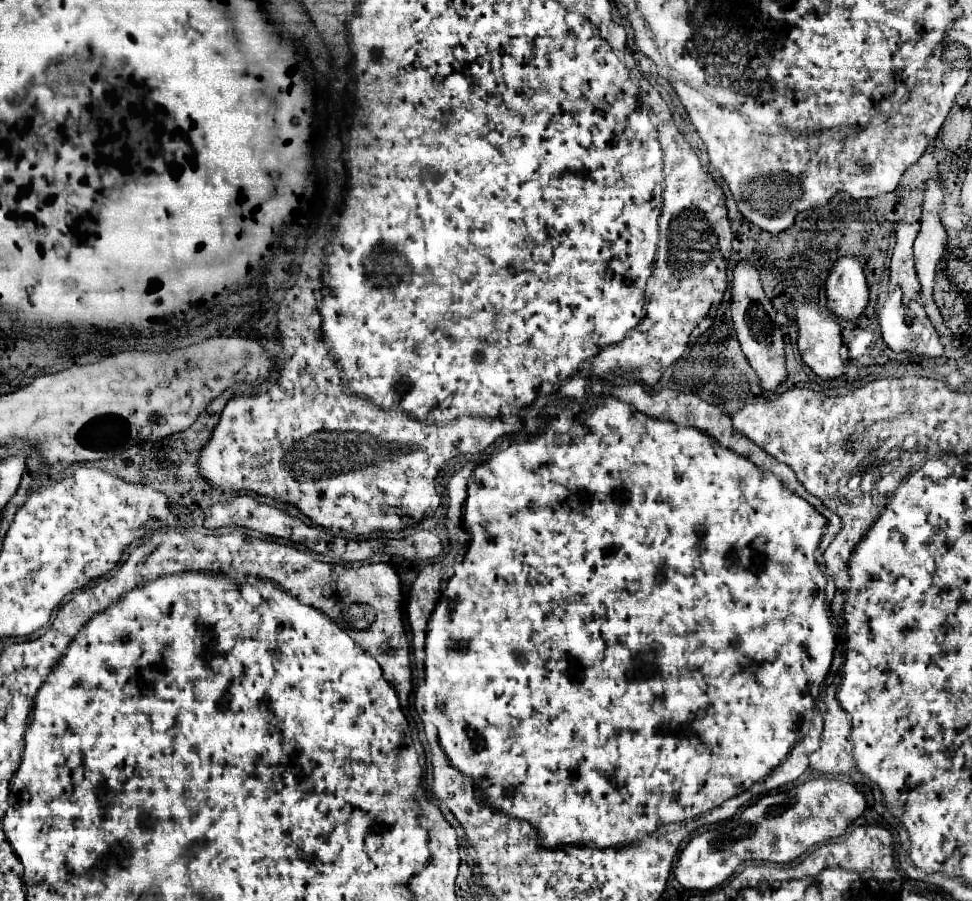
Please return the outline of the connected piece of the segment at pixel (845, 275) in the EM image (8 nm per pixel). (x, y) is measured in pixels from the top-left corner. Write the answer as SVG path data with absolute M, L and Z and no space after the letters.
M841 255L837 259L825 281L825 289L829 309L849 321L857 319L869 301L865 273L855 255Z

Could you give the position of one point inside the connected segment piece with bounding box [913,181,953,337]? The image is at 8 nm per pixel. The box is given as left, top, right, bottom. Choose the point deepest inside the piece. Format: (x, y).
(929, 244)

